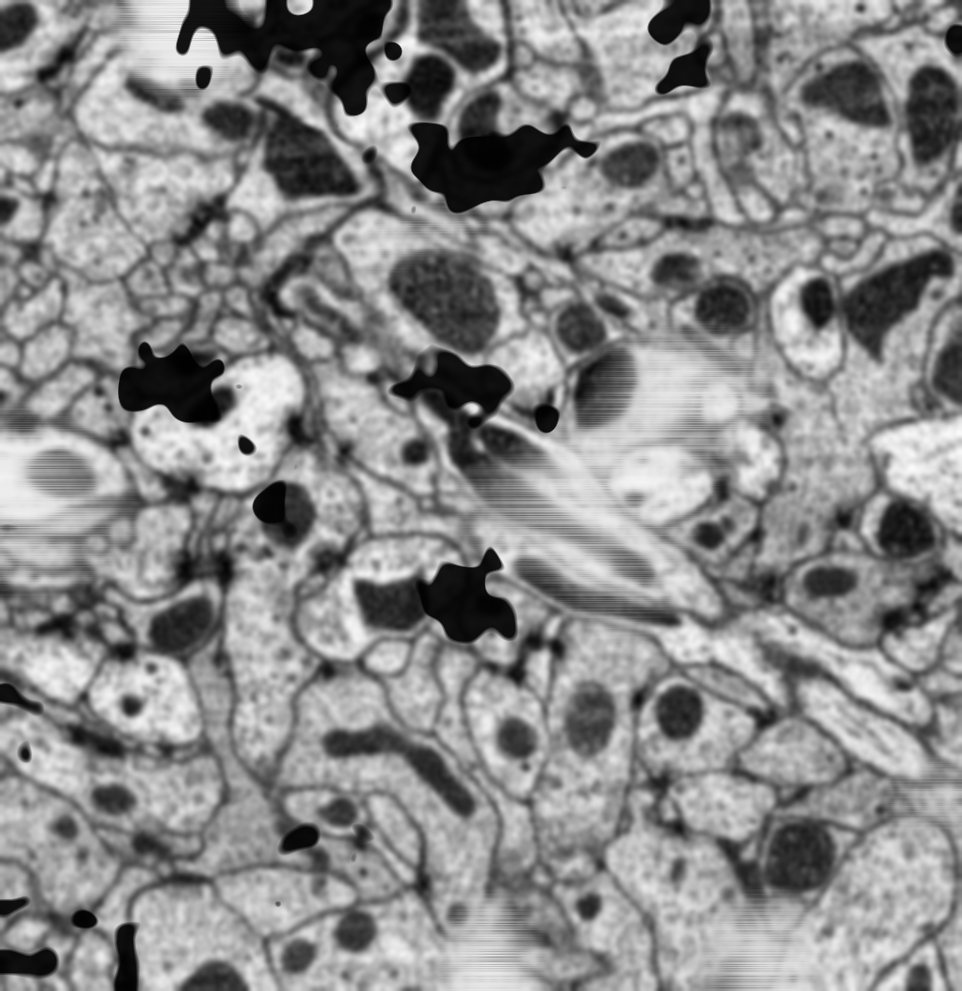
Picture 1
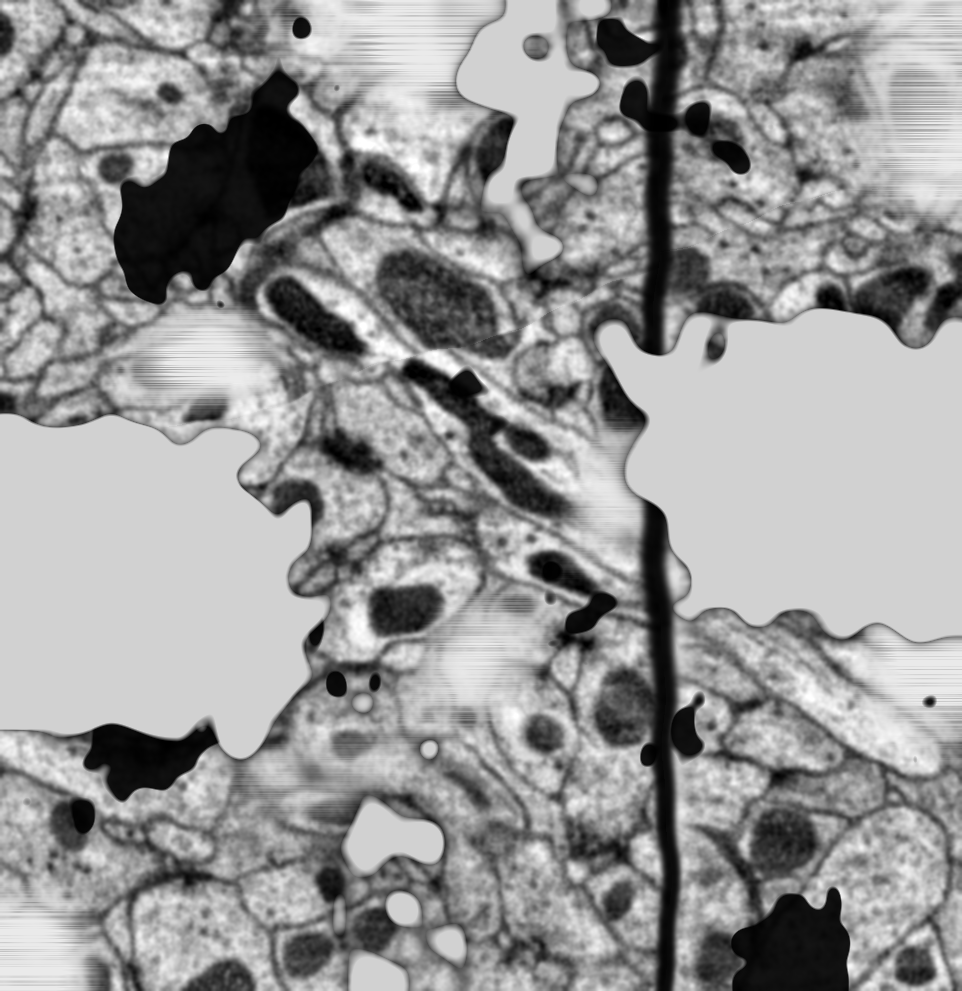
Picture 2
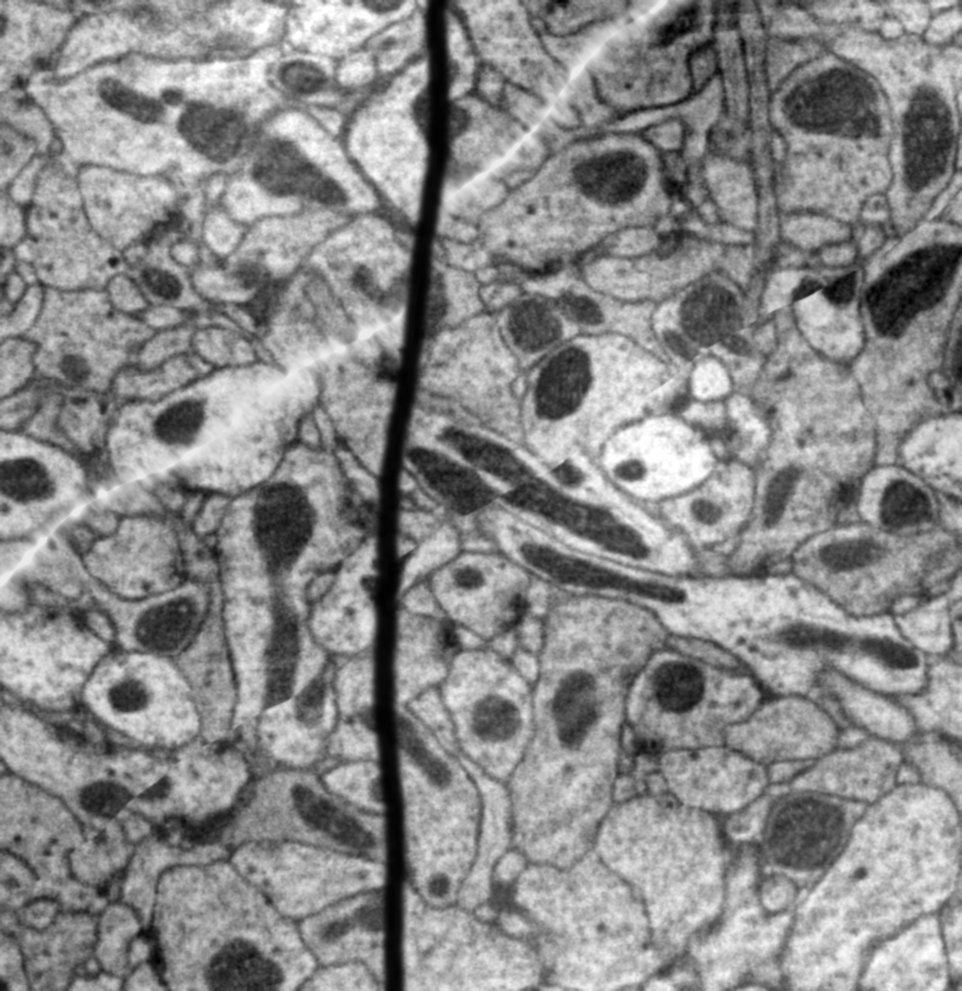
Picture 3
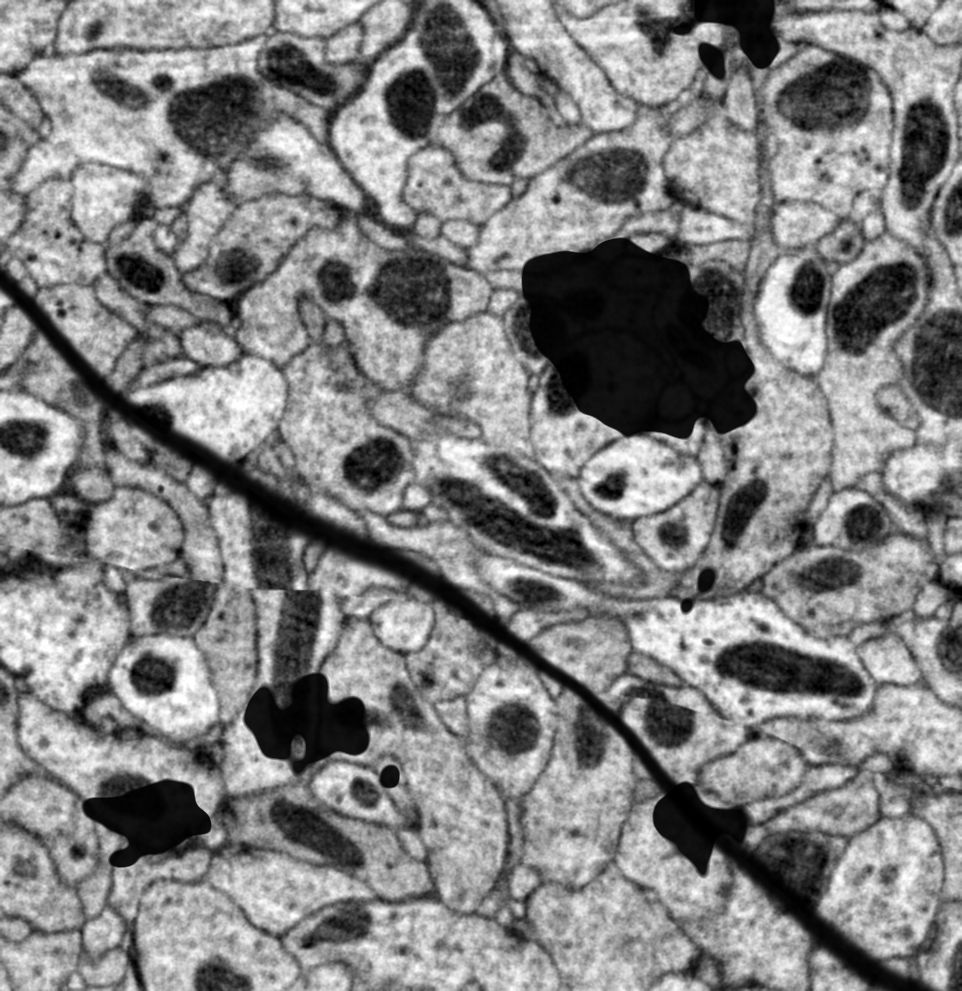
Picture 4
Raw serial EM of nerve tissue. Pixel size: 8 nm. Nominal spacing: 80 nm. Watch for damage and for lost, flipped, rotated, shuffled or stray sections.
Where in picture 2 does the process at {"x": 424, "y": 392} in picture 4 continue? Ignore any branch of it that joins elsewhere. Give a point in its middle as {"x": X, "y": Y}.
{"x": 547, "y": 373}

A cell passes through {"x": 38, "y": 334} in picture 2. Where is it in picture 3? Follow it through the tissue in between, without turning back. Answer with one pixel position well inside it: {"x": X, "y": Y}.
{"x": 12, "y": 368}

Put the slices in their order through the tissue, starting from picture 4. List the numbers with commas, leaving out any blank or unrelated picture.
4, 3, 1, 2

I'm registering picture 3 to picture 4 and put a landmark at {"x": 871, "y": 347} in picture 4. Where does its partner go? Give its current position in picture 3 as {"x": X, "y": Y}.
{"x": 902, "y": 329}

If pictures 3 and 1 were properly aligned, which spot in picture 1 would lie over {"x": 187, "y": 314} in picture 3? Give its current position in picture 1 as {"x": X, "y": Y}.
{"x": 208, "y": 304}

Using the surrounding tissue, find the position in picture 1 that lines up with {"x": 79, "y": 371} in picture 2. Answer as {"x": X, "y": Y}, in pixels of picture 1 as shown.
{"x": 100, "y": 367}

